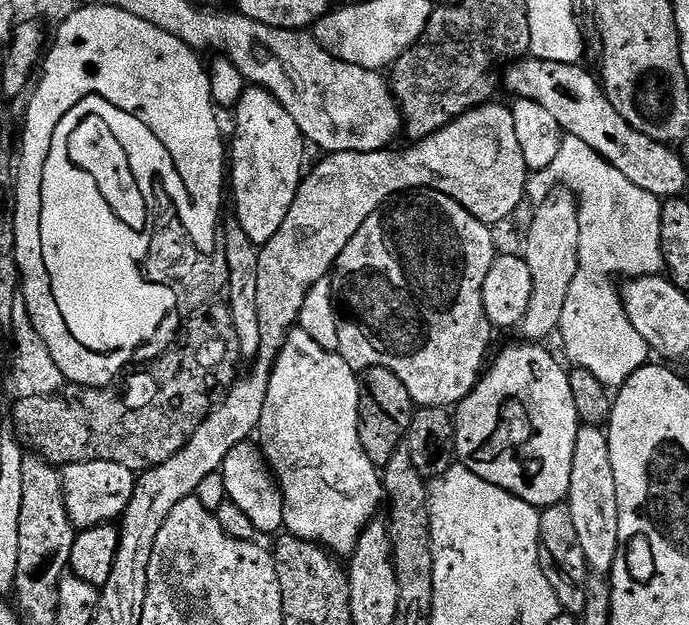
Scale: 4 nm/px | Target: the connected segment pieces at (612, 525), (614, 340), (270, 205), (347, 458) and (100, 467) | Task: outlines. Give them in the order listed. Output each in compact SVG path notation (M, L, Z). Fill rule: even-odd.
M581 426L578 442L574 442L574 470L570 470L570 490L566 501L570 514L574 514L574 526L582 554L586 554L589 569L595 575L607 577L611 573L618 554L618 482L614 482L614 466L610 466L608 434L601 427Z
M565 135L560 142L558 158L547 172L537 172L529 179L527 195L543 202L548 199L548 178L573 193L580 213L578 226L578 274L570 282L566 306L558 336L564 339L567 363L588 371L608 390L623 388L626 381L645 364L650 351L638 331L631 326L624 309L621 289L612 276L625 278L657 276L665 271L662 254L661 201L614 170L586 142ZM572 363L572 364L570 364Z
M259 86L247 87L240 96L240 100L234 110L236 115L236 128L234 140L230 142L230 190L234 192L236 211L234 216L239 226L253 245L257 248L264 247L268 241L272 241L275 234L286 220L290 212L300 182L304 177L304 148L306 141L294 118L268 91Z
M299 326L292 329L291 334L286 338L282 350L276 359L276 365L272 367L270 374L270 386L266 390L266 406L262 406L262 418L258 429L258 443L260 451L264 453L264 459L268 461L268 467L271 468L273 476L276 477L276 483L280 485L280 492L284 495L284 528L287 535L297 536L303 540L308 540L312 544L319 544L322 548L327 548L329 552L340 558L351 557L360 541L360 535L364 533L364 528L377 519L379 510L382 508L382 501L385 499L384 485L382 483L381 473L377 465L366 458L366 450L362 450L360 441L360 376L357 369L340 357L339 351L328 352L325 348L318 346Z
M78 462L63 465L64 501L70 522L78 530L119 521L134 494L137 473L118 462Z

